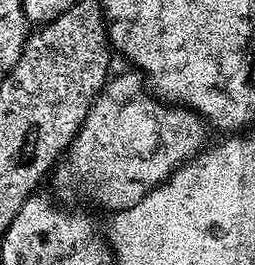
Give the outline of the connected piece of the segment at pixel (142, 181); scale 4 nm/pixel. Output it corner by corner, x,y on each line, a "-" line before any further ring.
127,68
124,74
119,74
110,79
107,85
104,86
102,92
95,98
95,103
89,108
89,112
85,116
85,120
81,124
81,128
76,132
75,139
65,151
65,162
67,158
67,182
74,186
75,189
80,190
79,194
83,198
88,198
91,202
96,202
99,206
104,206
107,212
114,212
117,210
128,210
133,208
133,204
137,204
146,196
146,194
154,188
160,186
169,175
175,173
184,162
190,162
197,154
200,153
208,145
207,133
209,127
199,115
188,110
186,106
171,105
155,97
154,93
149,89
148,83
145,81
142,74
136,72
134,69

